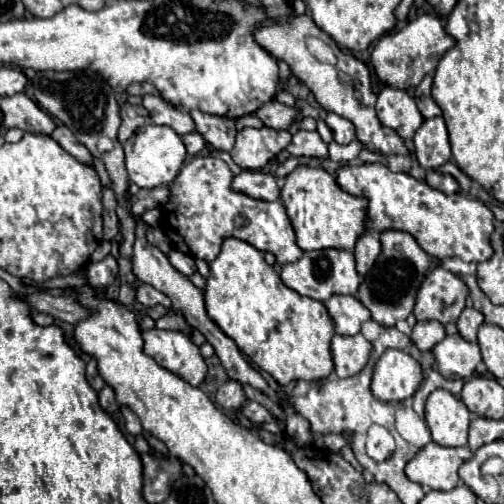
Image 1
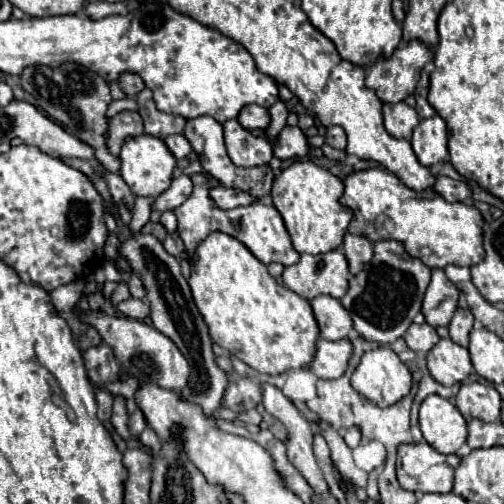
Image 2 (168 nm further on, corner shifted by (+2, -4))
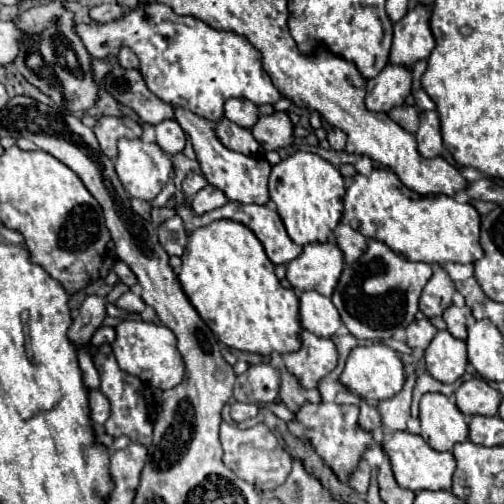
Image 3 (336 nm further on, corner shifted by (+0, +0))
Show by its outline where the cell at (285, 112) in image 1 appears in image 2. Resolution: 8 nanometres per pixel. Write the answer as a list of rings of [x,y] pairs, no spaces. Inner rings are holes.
[[[249,104],[241,110],[237,120],[247,130],[255,130],[255,128],[265,130],[269,126],[269,110],[263,108],[263,106],[257,106],[257,104]]]

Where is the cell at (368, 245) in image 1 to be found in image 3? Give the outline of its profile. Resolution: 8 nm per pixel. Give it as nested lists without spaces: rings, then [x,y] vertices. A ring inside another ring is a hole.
[[[339,222],[339,226],[333,230],[333,234],[335,234],[337,246],[343,250],[347,264],[353,264],[367,248],[367,238],[361,232],[347,226],[345,222]]]

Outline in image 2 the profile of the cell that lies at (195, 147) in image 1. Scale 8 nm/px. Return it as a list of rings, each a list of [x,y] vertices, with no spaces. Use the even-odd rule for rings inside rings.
[[[175,134],[175,136],[165,138],[165,144],[173,152],[175,158],[185,158],[193,150],[191,144],[189,144],[189,140],[185,136],[181,136],[181,134]]]

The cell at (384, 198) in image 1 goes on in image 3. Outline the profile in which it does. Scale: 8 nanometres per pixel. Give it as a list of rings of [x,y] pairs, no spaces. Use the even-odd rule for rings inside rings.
[[[375,168],[369,176],[355,174],[351,186],[345,194],[345,210],[343,222],[353,230],[359,230],[365,238],[379,240],[387,244],[395,254],[401,254],[413,262],[427,262],[445,266],[447,262],[471,264],[483,256],[483,248],[479,244],[479,214],[469,202],[457,202],[451,196],[419,196],[409,190],[395,172],[385,168]]]

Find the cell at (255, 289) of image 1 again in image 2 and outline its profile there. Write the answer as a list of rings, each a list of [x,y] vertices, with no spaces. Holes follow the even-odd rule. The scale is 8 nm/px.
[[[223,232],[209,234],[197,246],[197,256],[195,256],[193,274],[189,278],[189,286],[193,292],[193,300],[205,324],[209,326],[213,342],[235,354],[253,370],[277,376],[287,370],[309,368],[309,362],[313,362],[313,350],[317,350],[317,340],[321,336],[321,330],[317,326],[317,320],[313,318],[311,304],[299,294],[291,292],[289,288],[277,284],[275,278],[267,272],[267,266],[259,262],[237,238]]]

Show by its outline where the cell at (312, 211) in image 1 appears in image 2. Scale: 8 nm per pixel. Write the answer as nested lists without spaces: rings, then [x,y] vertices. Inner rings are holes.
[[[297,160],[285,168],[273,182],[271,198],[285,220],[293,248],[299,254],[323,254],[341,246],[347,226],[353,220],[353,210],[341,204],[343,182],[329,170],[315,166],[309,160]]]

